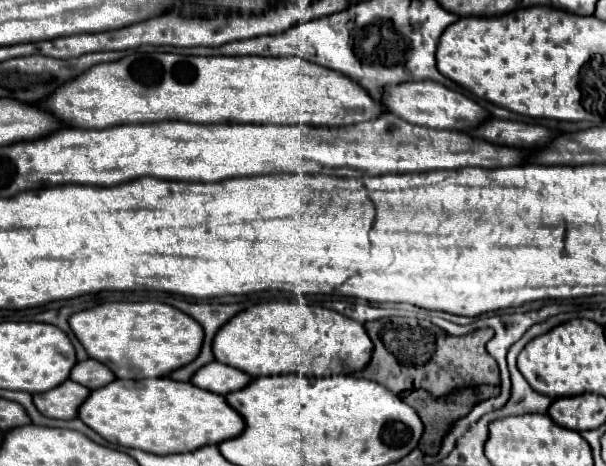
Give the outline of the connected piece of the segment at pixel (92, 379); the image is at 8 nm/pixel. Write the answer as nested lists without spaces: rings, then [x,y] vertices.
[[[84,360],[84,362],[78,362],[74,366],[74,370],[70,372],[70,380],[90,388],[90,390],[96,390],[96,388],[102,388],[106,384],[110,384],[116,376],[108,370],[108,366],[104,366],[102,362],[98,360]]]

